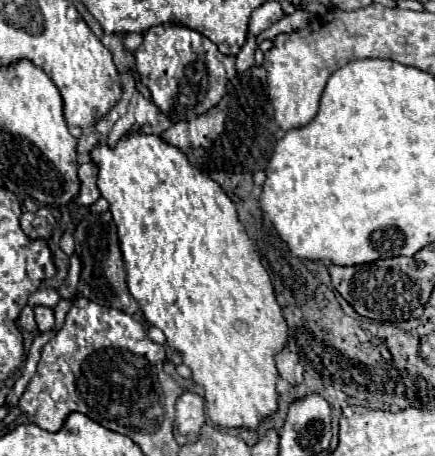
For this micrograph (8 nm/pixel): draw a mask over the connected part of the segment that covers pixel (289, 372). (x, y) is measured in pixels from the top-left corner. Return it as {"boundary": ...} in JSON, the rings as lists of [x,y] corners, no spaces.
{"boundary":[[[289,349],[279,351],[275,355],[275,363],[277,363],[281,379],[289,381],[291,385],[299,385],[303,381],[303,367],[299,365],[299,359]]]}

